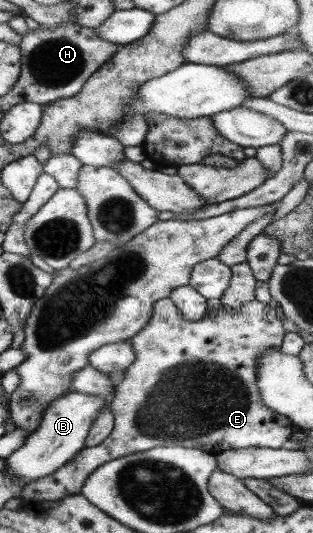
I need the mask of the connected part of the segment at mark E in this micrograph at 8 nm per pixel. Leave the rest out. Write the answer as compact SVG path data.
M260 296L236 311L228 311L221 306L212 317L206 316L196 322L186 320L170 298L156 302L148 325L130 339L136 358L125 371L122 383L115 387L113 399L108 402L115 417L113 432L99 446L83 449L52 474L24 486L21 497L32 502L58 502L61 498L80 494L81 486L84 486L88 476L98 466L154 448L140 446L140 434L148 440L158 440L158 444L162 446L194 448L214 456L226 450L252 447L280 449L290 444L296 426L286 416L269 410L261 402L256 369L258 357L262 353L281 349L284 335L287 333L282 327L283 322L278 309L270 307L267 300Z

